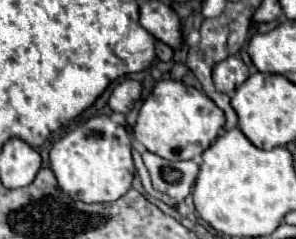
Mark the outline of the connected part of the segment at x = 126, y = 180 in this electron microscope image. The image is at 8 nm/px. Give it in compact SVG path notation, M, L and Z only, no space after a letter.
M97 116L87 120L87 124L75 128L73 132L69 132L67 136L63 136L61 140L57 140L51 148L51 170L59 182L59 188L69 194L73 200L81 200L81 202L113 202L117 198L121 198L133 182L133 174L135 174L135 166L133 166L133 158L131 158L131 136L125 130L125 126L113 122L109 116Z

